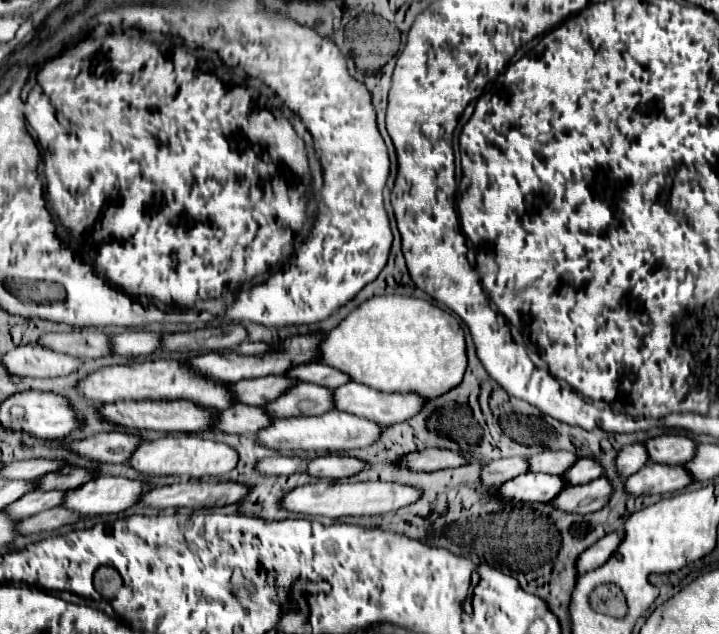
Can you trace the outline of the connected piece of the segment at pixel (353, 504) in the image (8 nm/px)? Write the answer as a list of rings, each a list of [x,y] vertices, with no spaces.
[[[318,482],[294,488],[290,494],[284,496],[282,506],[290,512],[306,514],[306,516],[326,516],[326,518],[340,518],[340,516],[374,516],[374,514],[388,514],[396,512],[398,508],[406,508],[416,504],[422,498],[422,492],[414,486],[404,486],[396,482]]]

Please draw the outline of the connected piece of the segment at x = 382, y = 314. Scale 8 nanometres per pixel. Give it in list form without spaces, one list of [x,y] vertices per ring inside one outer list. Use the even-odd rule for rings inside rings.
[[[376,296],[342,320],[320,346],[320,362],[346,372],[354,382],[382,392],[442,396],[462,382],[468,368],[466,336],[456,318],[412,296]]]

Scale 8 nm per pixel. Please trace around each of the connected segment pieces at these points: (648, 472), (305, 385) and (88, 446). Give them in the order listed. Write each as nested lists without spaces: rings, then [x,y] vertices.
[[[646,464],[642,470],[626,478],[626,490],[632,494],[672,494],[694,484],[684,466]]]
[[[300,382],[290,392],[282,394],[276,402],[268,404],[266,410],[272,416],[288,418],[288,416],[316,416],[318,412],[330,412],[336,408],[334,404],[334,390],[320,386],[320,384],[310,384],[310,382]]]
[[[108,432],[108,434],[96,434],[86,440],[70,444],[70,450],[88,456],[94,462],[126,462],[130,460],[130,452],[138,446],[138,440],[142,440],[136,434],[128,432]]]

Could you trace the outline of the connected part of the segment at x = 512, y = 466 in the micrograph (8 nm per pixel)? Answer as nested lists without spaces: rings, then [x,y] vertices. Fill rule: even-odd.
[[[502,458],[496,462],[490,462],[482,468],[482,478],[486,484],[504,484],[506,480],[512,480],[518,474],[524,474],[530,470],[530,464],[526,458]]]

